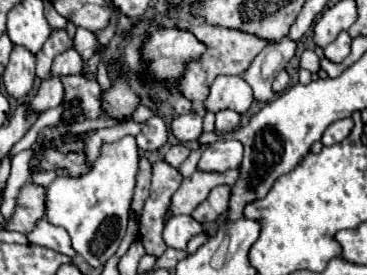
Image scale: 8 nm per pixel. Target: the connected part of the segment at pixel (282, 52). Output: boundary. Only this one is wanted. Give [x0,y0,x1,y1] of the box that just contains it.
[241,39,297,101]

